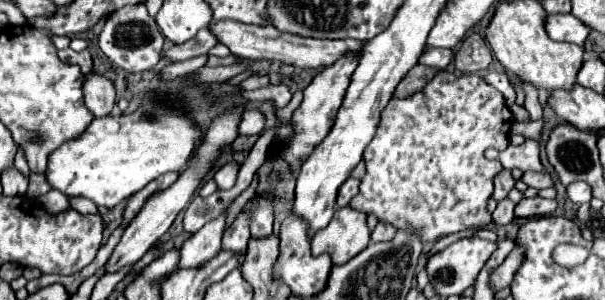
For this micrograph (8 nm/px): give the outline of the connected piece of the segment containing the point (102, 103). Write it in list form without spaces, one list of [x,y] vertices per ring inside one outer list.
[[[89,72],[89,76],[85,76],[83,100],[95,118],[109,116],[115,106],[115,84],[103,74]]]

